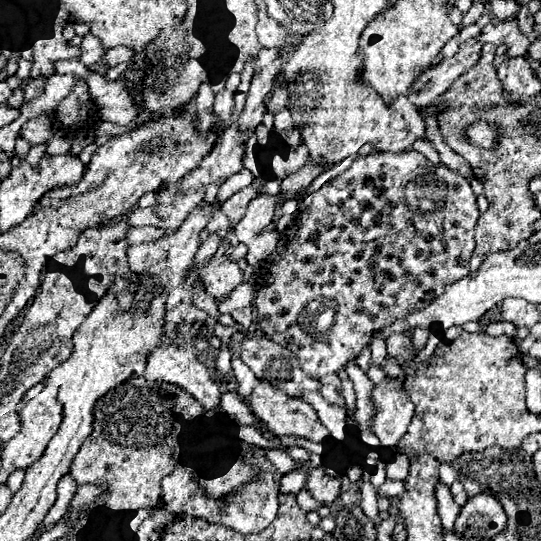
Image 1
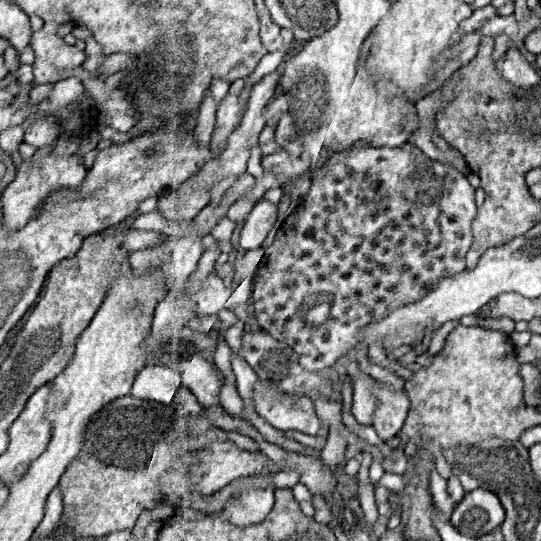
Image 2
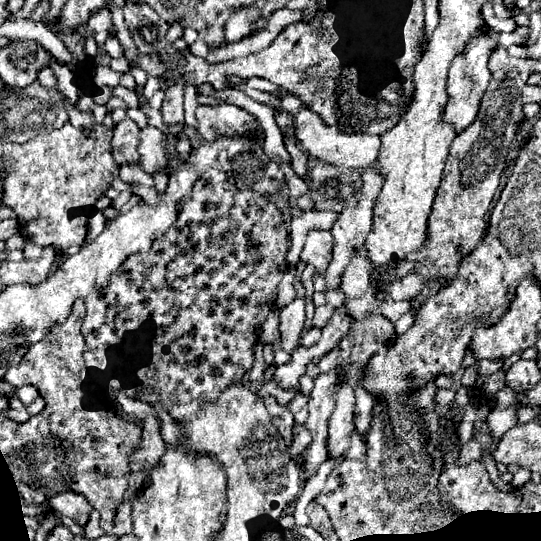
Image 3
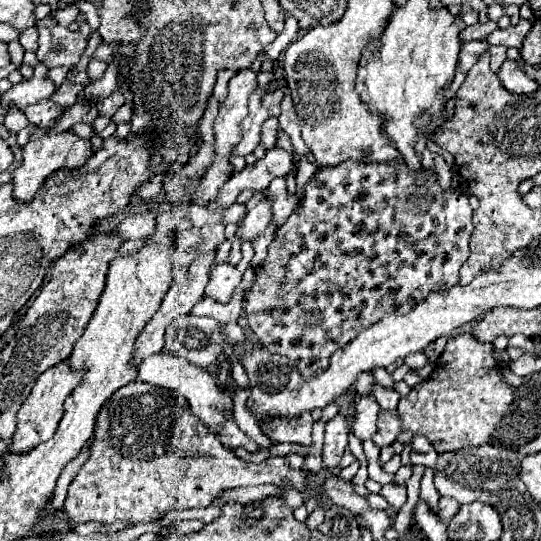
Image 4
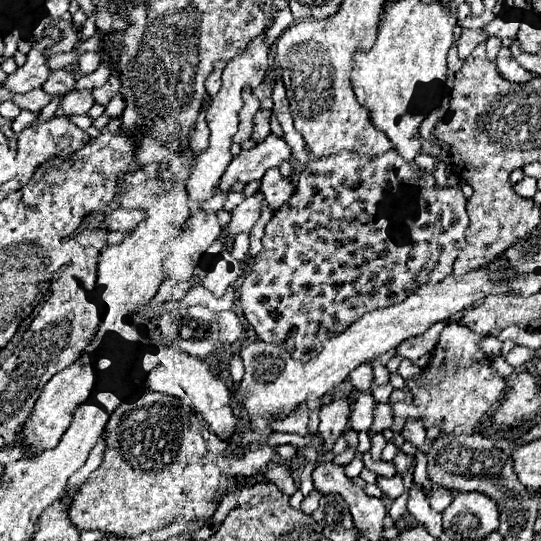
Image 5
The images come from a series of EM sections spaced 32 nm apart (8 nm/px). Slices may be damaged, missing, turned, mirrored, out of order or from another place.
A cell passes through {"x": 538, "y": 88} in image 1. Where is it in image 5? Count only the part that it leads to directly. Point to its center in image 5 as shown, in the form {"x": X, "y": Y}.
{"x": 507, "y": 66}

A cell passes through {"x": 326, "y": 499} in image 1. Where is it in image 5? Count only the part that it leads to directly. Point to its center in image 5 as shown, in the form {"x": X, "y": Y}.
{"x": 160, "y": 466}

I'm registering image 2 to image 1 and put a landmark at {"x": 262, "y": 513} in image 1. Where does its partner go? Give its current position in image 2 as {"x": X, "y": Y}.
{"x": 258, "y": 507}

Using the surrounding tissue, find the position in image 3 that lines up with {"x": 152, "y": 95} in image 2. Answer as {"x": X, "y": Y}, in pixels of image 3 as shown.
{"x": 421, "y": 431}

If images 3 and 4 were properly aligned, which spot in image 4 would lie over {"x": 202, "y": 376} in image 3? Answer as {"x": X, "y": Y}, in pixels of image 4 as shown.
{"x": 359, "y": 181}

